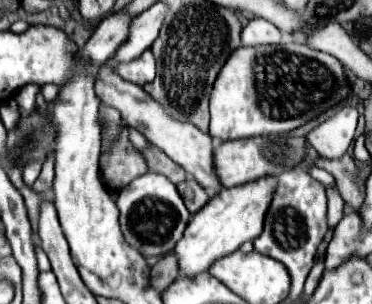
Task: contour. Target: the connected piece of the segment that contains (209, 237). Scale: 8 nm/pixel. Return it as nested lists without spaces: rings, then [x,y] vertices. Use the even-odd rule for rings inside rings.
[[[276,177],[258,179],[256,183],[246,183],[242,187],[224,189],[214,195],[188,223],[182,239],[174,247],[174,255],[178,259],[178,277],[196,277],[212,267],[216,259],[234,253],[242,243],[254,241],[262,233],[264,213],[272,201],[272,193],[276,187]]]

